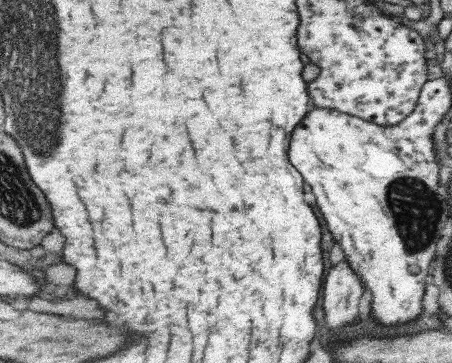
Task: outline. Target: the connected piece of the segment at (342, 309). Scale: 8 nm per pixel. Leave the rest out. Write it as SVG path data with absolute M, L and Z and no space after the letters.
M346 259L331 267L325 282L326 322L332 334L340 334L358 316L358 302L364 294L364 283Z

